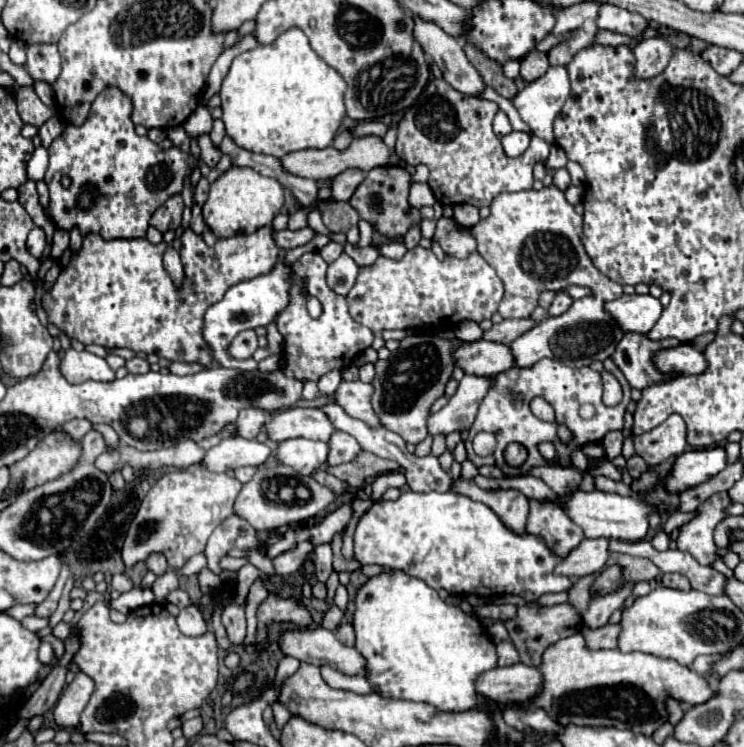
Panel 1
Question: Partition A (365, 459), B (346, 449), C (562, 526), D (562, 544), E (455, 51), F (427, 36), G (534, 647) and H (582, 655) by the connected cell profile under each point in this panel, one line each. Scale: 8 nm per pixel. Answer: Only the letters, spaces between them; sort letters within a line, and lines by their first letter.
A
B
C D
E F
G
H

